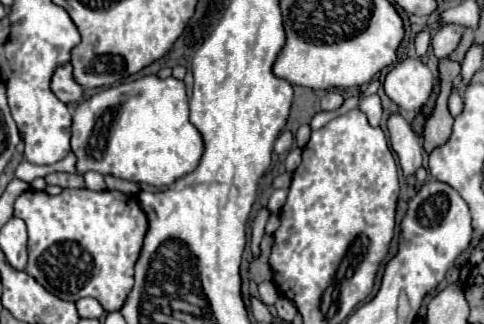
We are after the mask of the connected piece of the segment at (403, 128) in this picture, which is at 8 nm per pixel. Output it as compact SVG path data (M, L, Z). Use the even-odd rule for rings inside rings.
M391 112L387 118L387 132L391 140L393 152L399 156L399 164L407 176L407 182L413 186L413 174L423 164L423 152L419 144L419 136L411 130L409 122L401 116L401 112Z

